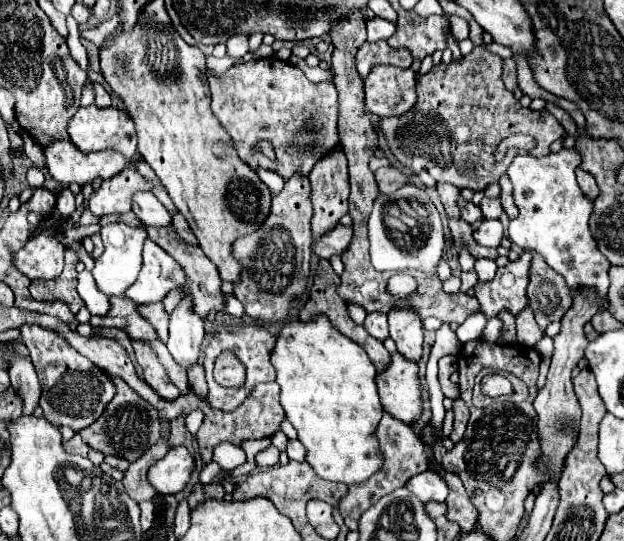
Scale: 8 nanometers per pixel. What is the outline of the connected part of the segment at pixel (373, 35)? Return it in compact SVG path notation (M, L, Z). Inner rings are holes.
M372 17L368 21L368 41L376 43L380 39L390 39L392 35L396 33L396 23L390 23L390 21L384 21L380 17Z

